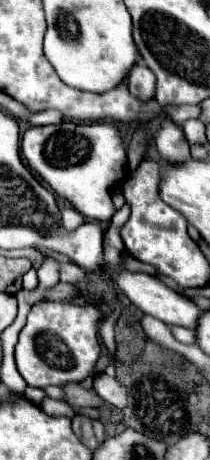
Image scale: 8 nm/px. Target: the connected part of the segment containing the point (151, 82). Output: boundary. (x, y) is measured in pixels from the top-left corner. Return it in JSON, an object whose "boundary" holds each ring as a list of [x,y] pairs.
{"boundary":[[[138,61],[130,69],[130,91],[138,95],[138,99],[148,101],[150,97],[154,97],[154,85],[156,85],[154,73],[146,67],[144,61]]]}

